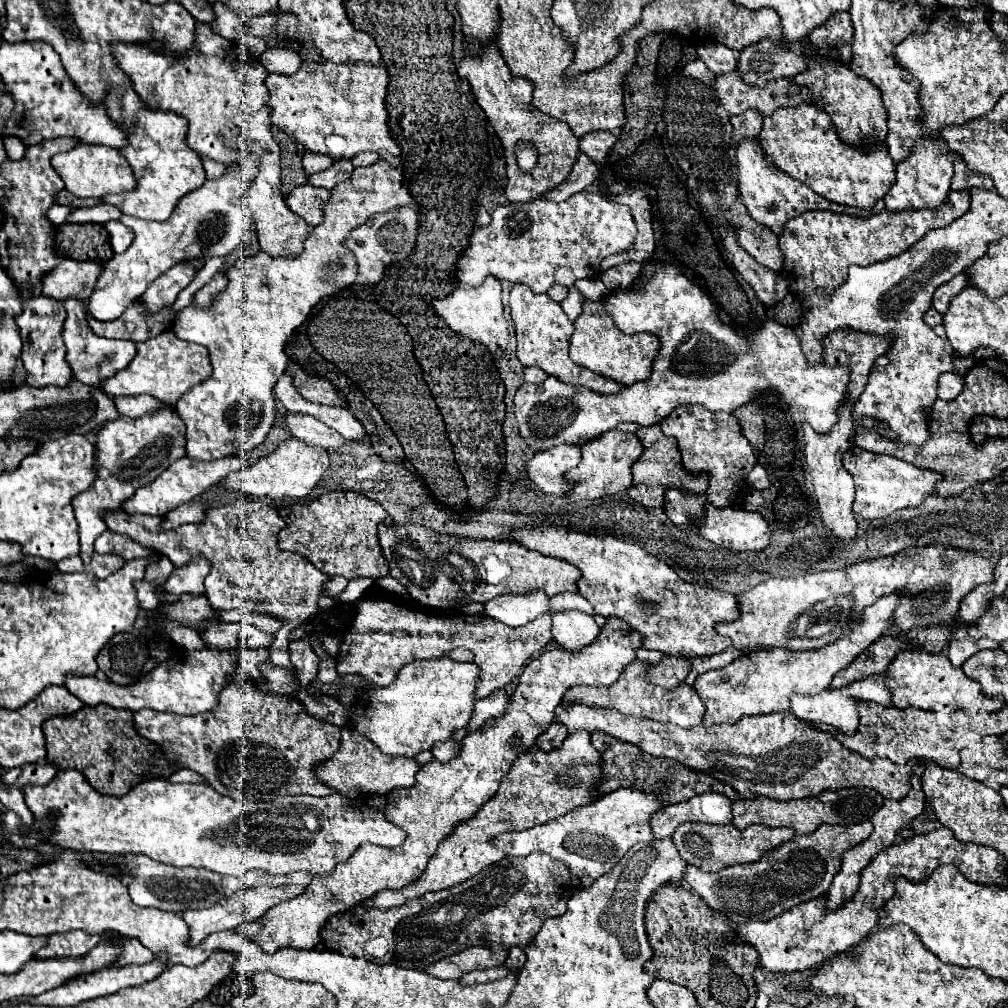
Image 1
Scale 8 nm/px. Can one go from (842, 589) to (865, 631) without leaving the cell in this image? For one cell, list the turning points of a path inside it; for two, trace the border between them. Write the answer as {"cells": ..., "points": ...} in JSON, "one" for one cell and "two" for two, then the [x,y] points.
{"cells":"two","points":[[828,645],[850,634],[860,621],[862,612],[868,606],[872,606],[872,604],[875,604],[884,596],[891,595]]}

